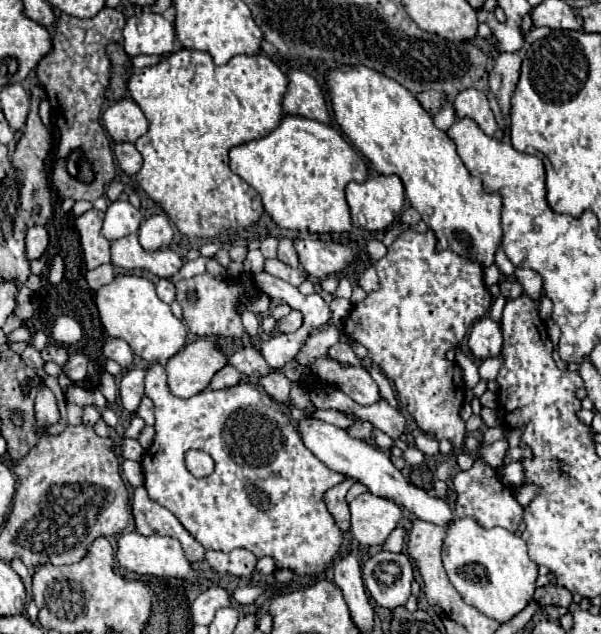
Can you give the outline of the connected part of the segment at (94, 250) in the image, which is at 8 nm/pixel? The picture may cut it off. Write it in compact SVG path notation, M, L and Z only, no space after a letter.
M89 209L87 213L75 219L75 227L81 237L87 269L95 269L111 261L109 241L101 235L101 223L103 223L103 211L97 211L97 209Z

